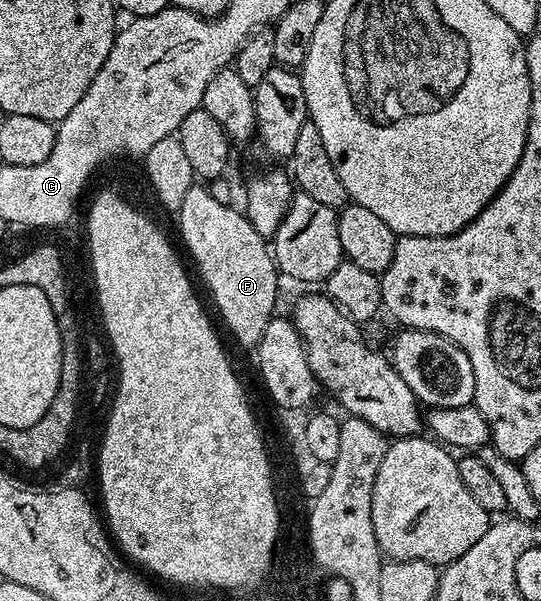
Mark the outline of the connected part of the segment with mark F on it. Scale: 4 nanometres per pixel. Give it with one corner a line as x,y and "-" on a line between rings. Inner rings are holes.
201,183
193,184
191,191
187,191
183,207
179,210
179,217
181,217
181,237
185,240
185,245
189,248
189,253
193,256
206,287
209,288
209,293
213,296
226,327
233,332
233,337
239,344
257,346
259,339
263,339
267,323
275,315
276,309
273,308
277,305
277,281
279,282
279,270
277,264
273,262
266,238
261,237
240,208
237,210
233,205
217,202
209,188

